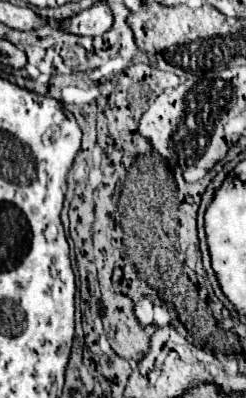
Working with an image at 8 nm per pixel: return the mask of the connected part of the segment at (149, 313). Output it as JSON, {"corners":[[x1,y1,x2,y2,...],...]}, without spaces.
{"corners":[[142,298,136,306,134,306,134,316,136,316,136,322,140,326,150,326,152,324,152,318,154,318,154,310,152,310,152,302,148,298]]}

